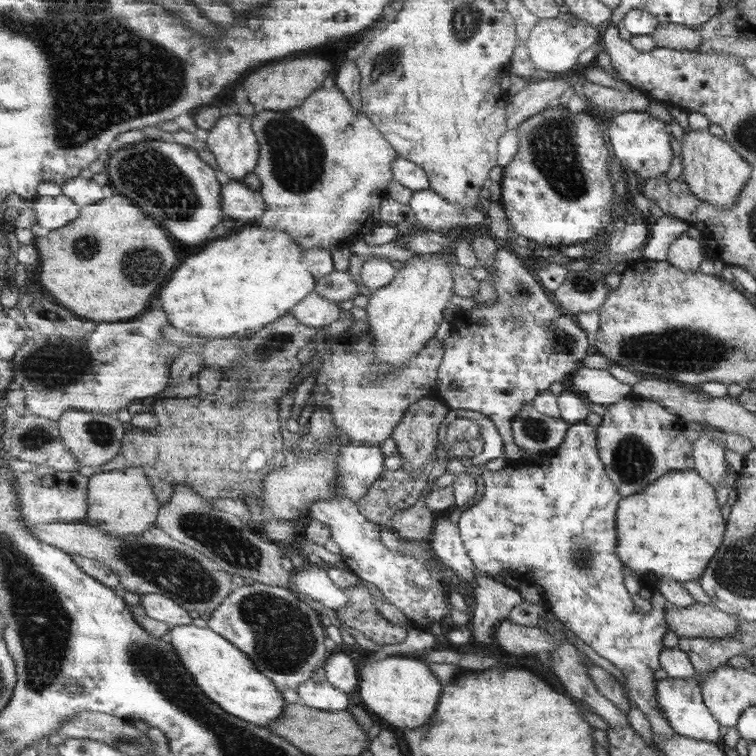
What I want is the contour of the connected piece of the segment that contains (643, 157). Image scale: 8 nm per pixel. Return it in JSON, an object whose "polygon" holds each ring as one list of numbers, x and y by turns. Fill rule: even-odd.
{"polygon":[[645,111,615,113,612,117,609,140,615,154,614,159,622,169,631,170,644,180,669,173,675,154,671,148,671,132,668,124]]}

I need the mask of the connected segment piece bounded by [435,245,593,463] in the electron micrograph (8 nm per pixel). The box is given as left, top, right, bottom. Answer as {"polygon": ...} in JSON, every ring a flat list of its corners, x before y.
{"polygon":[[506,245,502,246,494,258,492,264,482,264,480,262,479,266,485,267,489,272,489,279,493,282,493,286,497,292,497,303,493,303,491,307,487,305,477,304,473,307,471,311,462,311,460,309,451,309,449,314,448,322,450,324,449,336,444,340,445,354,443,365,440,366,439,379,436,384,437,392,441,396,442,400,445,401,450,409,465,409,474,410,475,412,481,412,488,416,499,429,499,432,503,435,503,440,505,441,505,452,504,457,509,463,527,463,529,462,526,452,518,446,514,441,513,434,513,421,516,419,518,412,523,408,525,403,532,403,536,396,539,396,544,390,549,390,553,382,560,382,563,384,567,378,571,376,581,367,583,367,583,360,587,358,591,352,593,352,592,340,588,337,589,334,586,330,576,321,575,316,566,314,562,311,562,308,556,303,553,295,546,290,542,285,542,282,536,277,536,275,529,272,529,268,525,266,525,259,523,259,518,254,515,254,510,247]]}

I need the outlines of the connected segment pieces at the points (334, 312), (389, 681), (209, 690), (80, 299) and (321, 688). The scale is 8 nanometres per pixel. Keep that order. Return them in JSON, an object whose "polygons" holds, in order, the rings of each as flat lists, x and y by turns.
{"polygons":[[[315,290,301,300,291,314,295,315,303,324,320,329,339,320,341,307,340,303,323,298]],[[391,655,384,659,371,659,359,670,359,694,363,706,380,719,402,730,419,728,429,723,441,700,443,685,433,676,425,661,416,656]],[[191,623,173,627,168,640,201,690,229,714,267,728,283,718,283,712,289,703,283,699,282,691,256,667,245,652,220,633]],[[112,191,108,197,95,204,82,207,81,216,73,223,51,231,46,238,36,238,35,245,40,252,41,285,59,304,77,316,95,322,125,322,145,314,149,300,169,280,177,266,177,248,171,234,163,230,147,212,128,196]],[[309,679,297,688,300,704,321,710,338,712,348,710,351,705,349,694,335,688,328,680,320,683]]]}

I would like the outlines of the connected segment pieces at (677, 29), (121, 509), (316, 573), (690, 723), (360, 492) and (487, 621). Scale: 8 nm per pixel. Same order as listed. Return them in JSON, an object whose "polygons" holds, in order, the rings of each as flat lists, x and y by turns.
{"polygons":[[[662,22,652,34,659,48,680,51,697,51,702,43,701,33,697,28,674,22]],[[141,467,95,472,90,476,88,501,86,522,101,527,115,538,139,536,156,524,162,507,150,476]],[[306,563,303,569,294,570,287,588,295,592,296,595,297,593,305,595,334,612,349,605,345,590,333,583,327,573,327,567,324,566]],[[671,678,660,679,656,682,656,696,659,707,663,709,666,719,675,732,683,736,690,736,697,740,704,740,722,744,725,728,705,705,704,694,697,678]],[[345,443,338,454,338,498,359,502,385,470,379,445]],[[477,574,473,583,475,608,469,628,472,630,471,643,495,646,495,627,511,614,515,606,525,602,521,593,506,586,495,577]]]}

